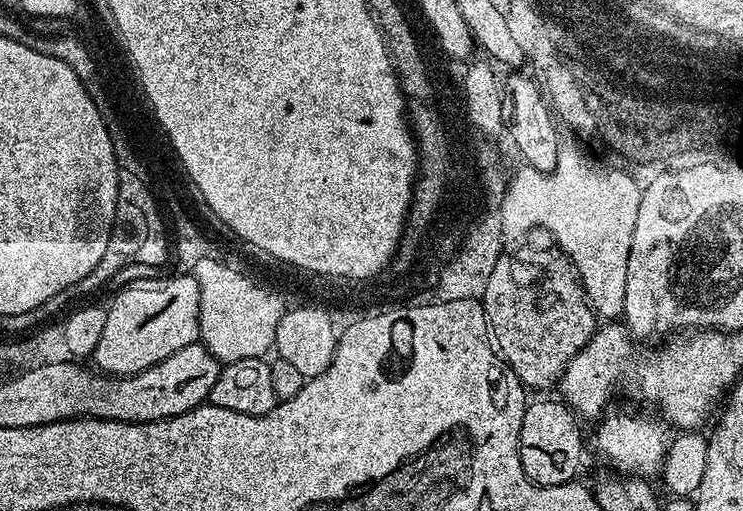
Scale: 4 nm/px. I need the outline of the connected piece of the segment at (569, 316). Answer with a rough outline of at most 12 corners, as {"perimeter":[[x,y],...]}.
{"perimeter":[[544,228],[498,258],[482,303],[525,389],[559,381],[598,317]]}

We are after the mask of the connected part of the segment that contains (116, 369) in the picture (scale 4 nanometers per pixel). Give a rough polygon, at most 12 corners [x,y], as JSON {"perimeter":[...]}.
{"perimeter":[[200,281],[124,288],[92,351],[133,376],[200,335]]}

